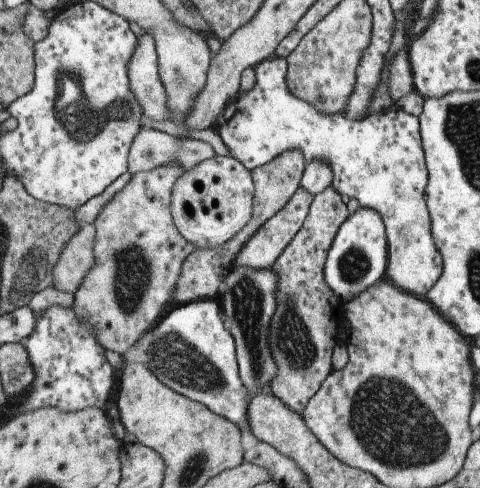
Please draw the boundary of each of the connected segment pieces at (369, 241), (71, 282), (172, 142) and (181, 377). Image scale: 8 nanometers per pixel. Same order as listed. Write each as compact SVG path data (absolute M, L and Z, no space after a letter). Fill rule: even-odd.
M360 207L338 232L327 253L324 276L334 296L346 304L385 278L388 266L388 244L385 225L376 210Z
M90 224L80 225L76 236L72 236L68 244L64 244L60 260L54 266L54 288L76 293L84 276L88 276L88 272L92 272L92 266L96 264L94 242L96 242L96 228Z
M142 126L140 132L136 134L136 138L132 142L128 156L128 173L138 174L140 172L148 172L166 164L178 164L184 172L195 168L200 162L216 156L214 148L208 142L200 140L177 138L169 136L164 132L145 128Z
M212 298L177 305L174 308L171 307L153 327L150 332L150 344L148 344L148 370L164 386L168 386L186 398L204 404L211 412L224 416L236 424L240 432L251 432L252 426L248 424L248 406L250 406L248 388L244 386L244 380L240 378L234 338L224 325L220 306Z

